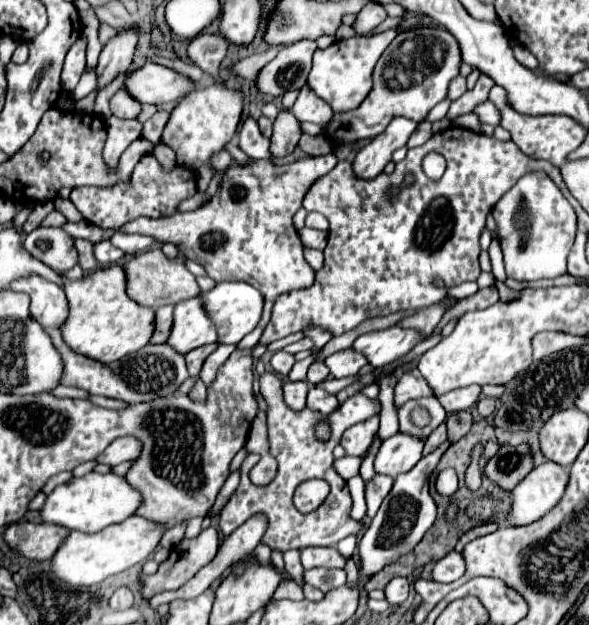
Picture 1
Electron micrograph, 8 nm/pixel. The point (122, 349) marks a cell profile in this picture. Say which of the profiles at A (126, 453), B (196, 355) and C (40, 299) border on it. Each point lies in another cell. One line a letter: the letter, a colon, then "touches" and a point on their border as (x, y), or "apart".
A: apart
B: apart
C: touches (67, 306)

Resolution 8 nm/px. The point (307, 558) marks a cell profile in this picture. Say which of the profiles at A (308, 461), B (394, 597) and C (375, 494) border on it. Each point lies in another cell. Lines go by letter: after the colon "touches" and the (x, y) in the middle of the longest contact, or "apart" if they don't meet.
A: touches (317, 546)
B: apart
C: apart

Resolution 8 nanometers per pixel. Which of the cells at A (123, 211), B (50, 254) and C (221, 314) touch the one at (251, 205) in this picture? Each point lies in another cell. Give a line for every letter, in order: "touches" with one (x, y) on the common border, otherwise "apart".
A: touches (128, 222)
B: touches (67, 233)
C: touches (258, 291)

